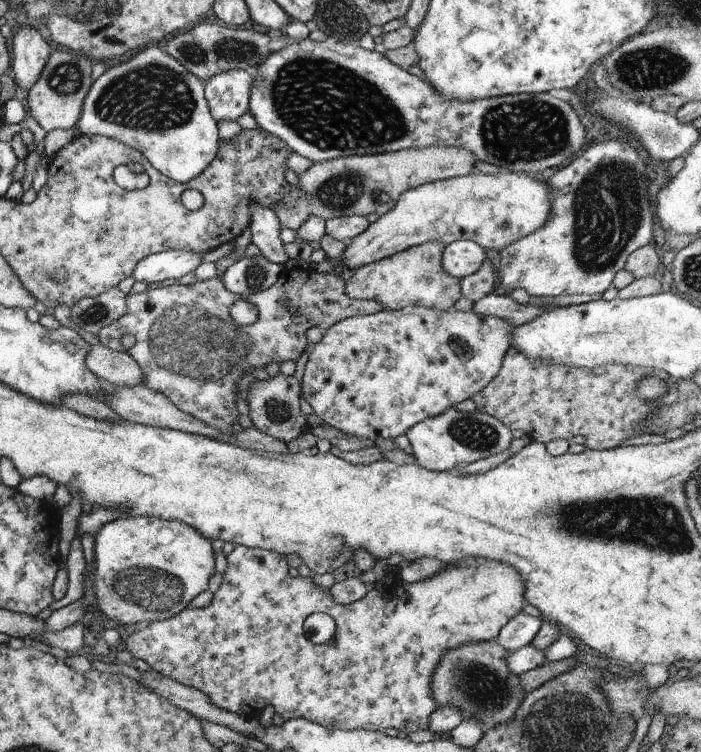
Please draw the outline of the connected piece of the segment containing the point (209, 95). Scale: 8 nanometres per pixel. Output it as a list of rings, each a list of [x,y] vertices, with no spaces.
[[[229,69],[210,76],[204,83],[204,97],[216,120],[236,118],[248,111],[248,94],[253,74],[245,69]]]

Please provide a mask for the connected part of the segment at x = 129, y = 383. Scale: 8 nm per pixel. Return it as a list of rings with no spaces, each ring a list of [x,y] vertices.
[[[103,345],[90,346],[85,366],[106,384],[131,388],[142,384],[144,376],[139,365],[125,351],[114,351]]]

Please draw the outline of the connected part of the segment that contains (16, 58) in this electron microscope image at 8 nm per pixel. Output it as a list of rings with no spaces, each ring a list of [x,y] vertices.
[[[22,25],[14,32],[11,46],[8,74],[15,85],[27,90],[38,79],[47,60],[50,45],[37,28]]]

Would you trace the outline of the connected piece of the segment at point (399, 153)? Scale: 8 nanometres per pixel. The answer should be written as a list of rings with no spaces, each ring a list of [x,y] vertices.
[[[430,146],[422,149],[399,149],[394,153],[349,155],[313,165],[297,176],[299,188],[290,191],[271,209],[280,227],[297,230],[309,215],[330,218],[386,213],[402,192],[418,186],[473,173],[476,158],[459,147]]]

